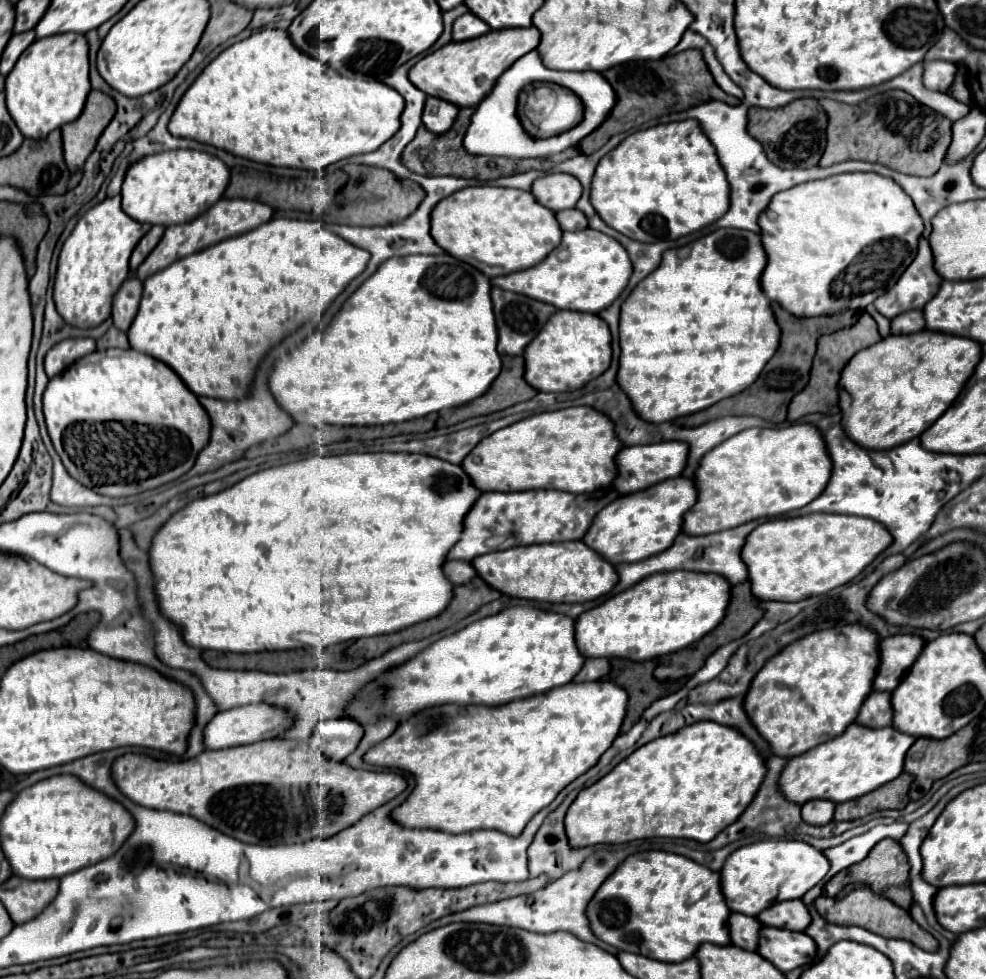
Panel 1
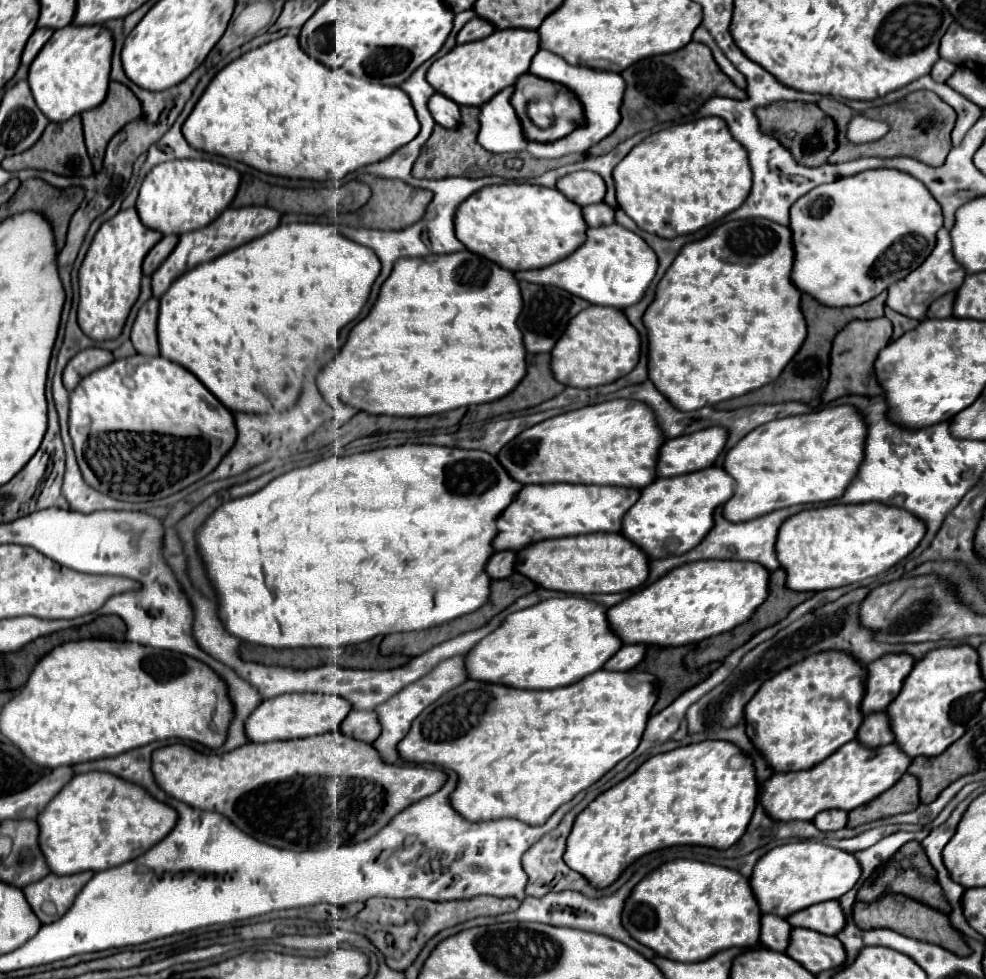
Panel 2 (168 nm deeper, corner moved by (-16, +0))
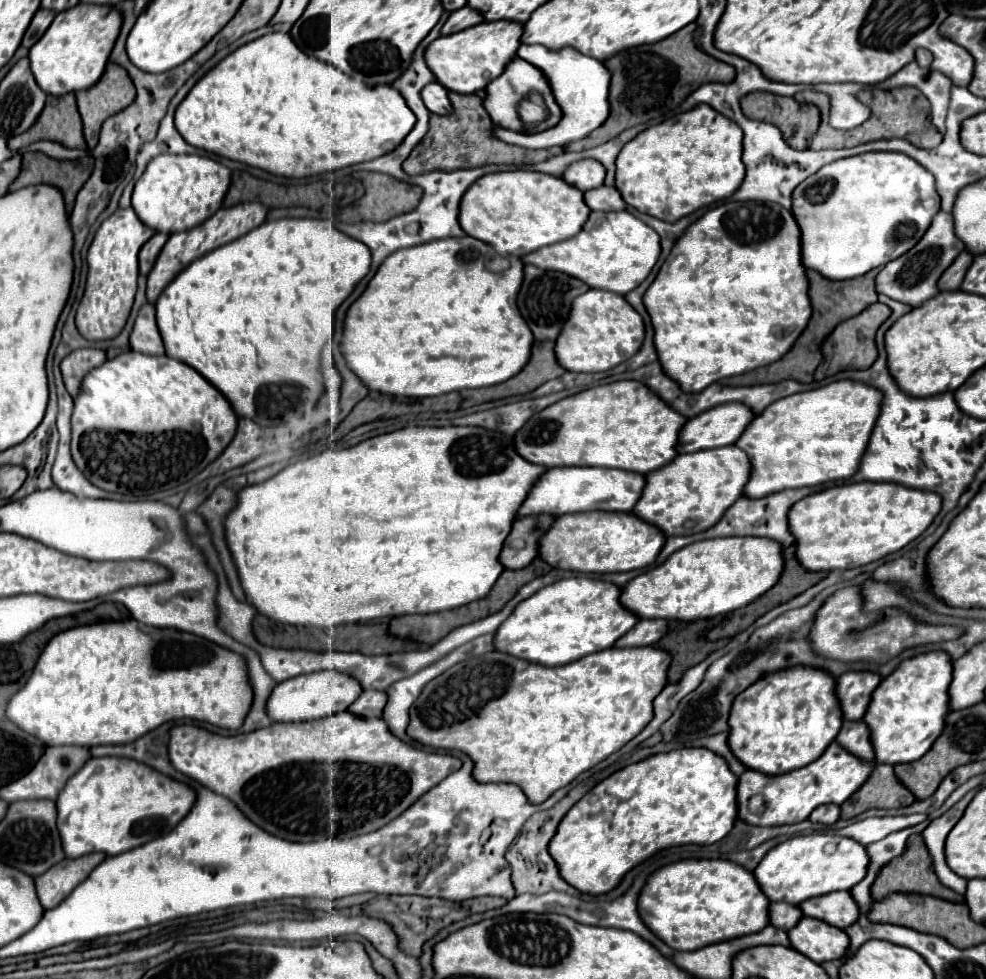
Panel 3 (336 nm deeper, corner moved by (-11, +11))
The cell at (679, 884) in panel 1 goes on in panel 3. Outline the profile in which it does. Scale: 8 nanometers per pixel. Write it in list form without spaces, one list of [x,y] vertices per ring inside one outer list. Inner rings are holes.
[[[681,860],[663,866],[655,874],[651,874],[639,896],[639,914],[643,922],[673,950],[685,952],[763,930],[763,926],[769,924],[767,906],[769,898],[763,894],[753,872],[729,860]]]

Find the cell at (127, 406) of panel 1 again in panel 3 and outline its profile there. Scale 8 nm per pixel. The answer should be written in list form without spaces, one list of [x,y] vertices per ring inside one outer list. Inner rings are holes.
[[[129,350],[93,368],[83,378],[71,424],[71,454],[77,468],[97,488],[127,494],[149,486],[169,490],[195,478],[229,446],[237,430],[237,416],[225,396],[191,366],[167,356],[149,356]]]

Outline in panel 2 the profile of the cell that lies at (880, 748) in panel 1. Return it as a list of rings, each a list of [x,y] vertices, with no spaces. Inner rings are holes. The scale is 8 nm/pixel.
[[[854,739],[810,769],[774,773],[764,783],[764,795],[760,801],[768,815],[780,821],[812,821],[814,815],[824,809],[850,811],[866,805],[874,797],[896,785],[896,781],[900,781],[910,763],[912,759],[900,749],[898,743],[888,743],[884,747],[868,747],[862,741]]]

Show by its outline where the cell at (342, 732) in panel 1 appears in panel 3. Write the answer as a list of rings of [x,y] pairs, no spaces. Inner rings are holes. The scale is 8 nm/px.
[[[365,690],[351,706],[349,712],[357,716],[379,718],[383,714],[383,706],[387,704],[387,692],[383,690]]]

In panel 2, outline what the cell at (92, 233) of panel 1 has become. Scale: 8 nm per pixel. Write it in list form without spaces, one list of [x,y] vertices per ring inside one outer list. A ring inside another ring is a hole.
[[[134,207],[118,211],[112,219],[100,225],[78,271],[78,325],[88,337],[96,341],[106,341],[116,339],[122,333],[126,317],[140,295],[142,261],[160,239],[162,233],[148,229],[140,221]]]

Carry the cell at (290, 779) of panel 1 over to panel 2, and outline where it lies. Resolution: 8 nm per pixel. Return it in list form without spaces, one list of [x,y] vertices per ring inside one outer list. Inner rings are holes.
[[[340,731],[338,733],[324,733],[324,735],[316,735],[316,737],[304,737],[304,739],[298,739],[298,741],[276,741],[276,743],[264,743],[264,745],[260,745],[260,743],[246,743],[246,745],[242,745],[242,747],[238,747],[234,751],[228,751],[224,755],[200,755],[194,749],[190,749],[188,745],[174,743],[174,745],[156,749],[152,753],[152,773],[154,773],[156,783],[160,785],[160,789],[166,791],[166,795],[170,795],[172,799],[184,801],[186,805],[190,805],[194,809],[222,813],[224,817],[228,817],[238,829],[242,829],[250,837],[254,837],[254,839],[258,839],[262,843],[268,843],[268,845],[280,847],[280,849],[292,849],[292,851],[322,849],[322,847],[328,847],[328,845],[356,845],[360,841],[366,841],[372,835],[376,835],[396,813],[400,813],[408,805],[420,801],[422,797],[428,797],[428,795],[436,793],[442,787],[444,779],[446,779],[442,771],[428,769],[428,767],[422,767],[422,765],[404,765],[404,767],[386,765],[378,757],[378,753],[376,753],[376,749],[372,745],[366,745],[362,741],[354,741],[354,739],[346,737],[346,735],[342,735]]]

